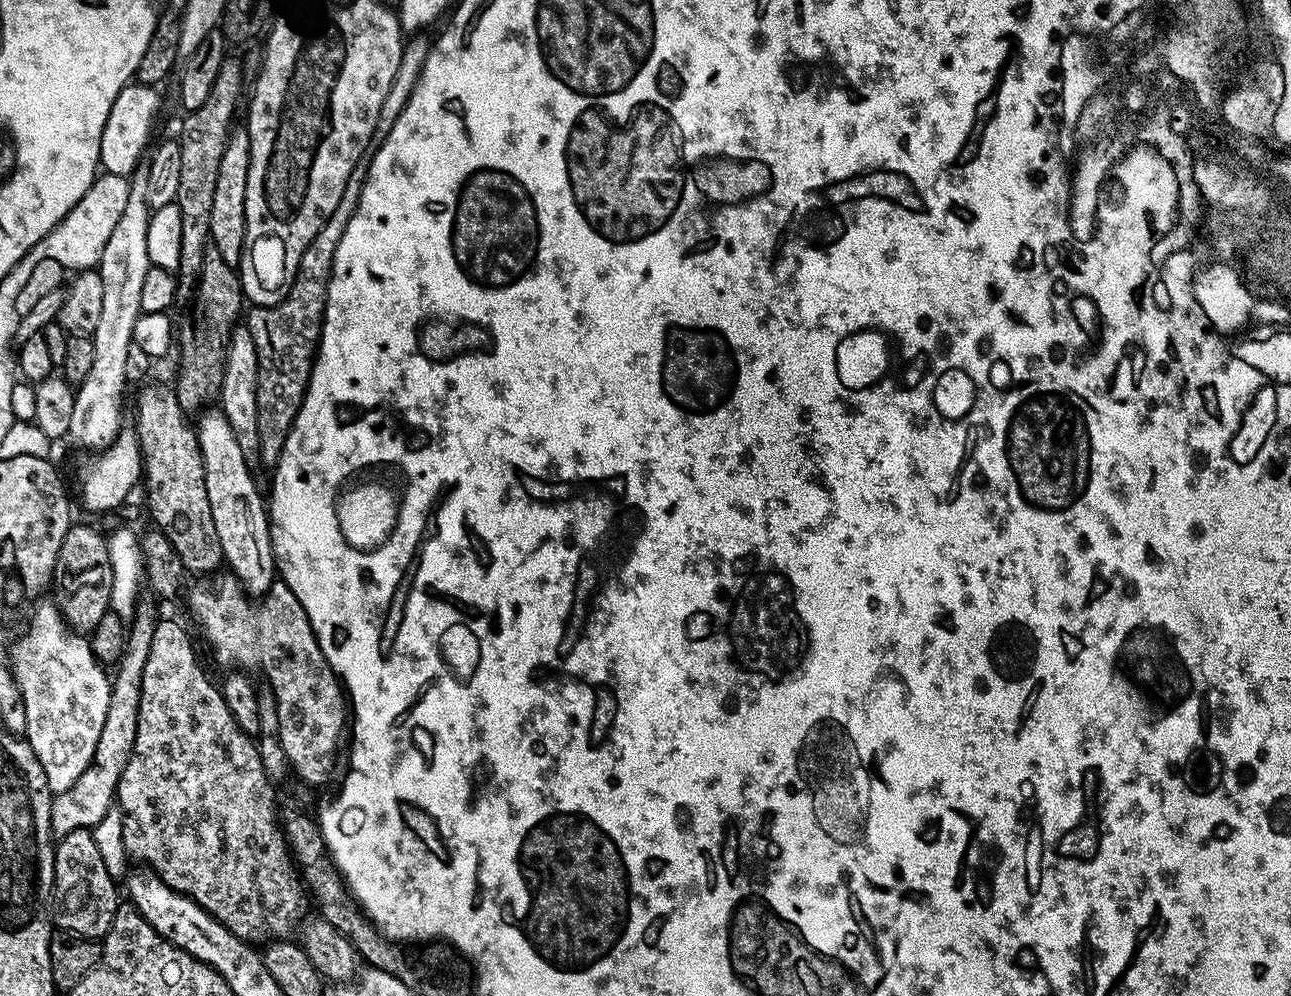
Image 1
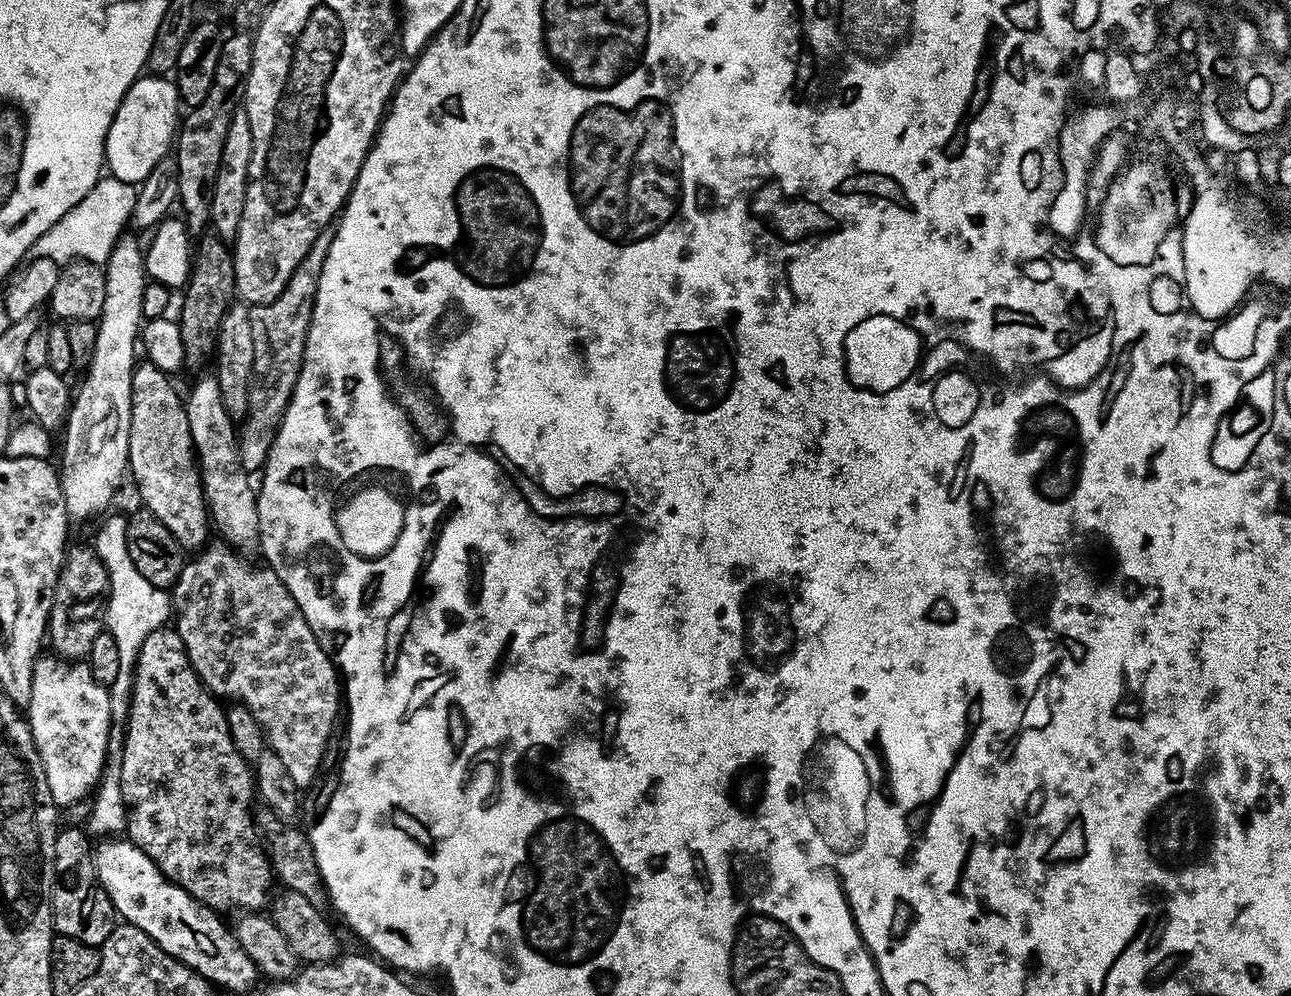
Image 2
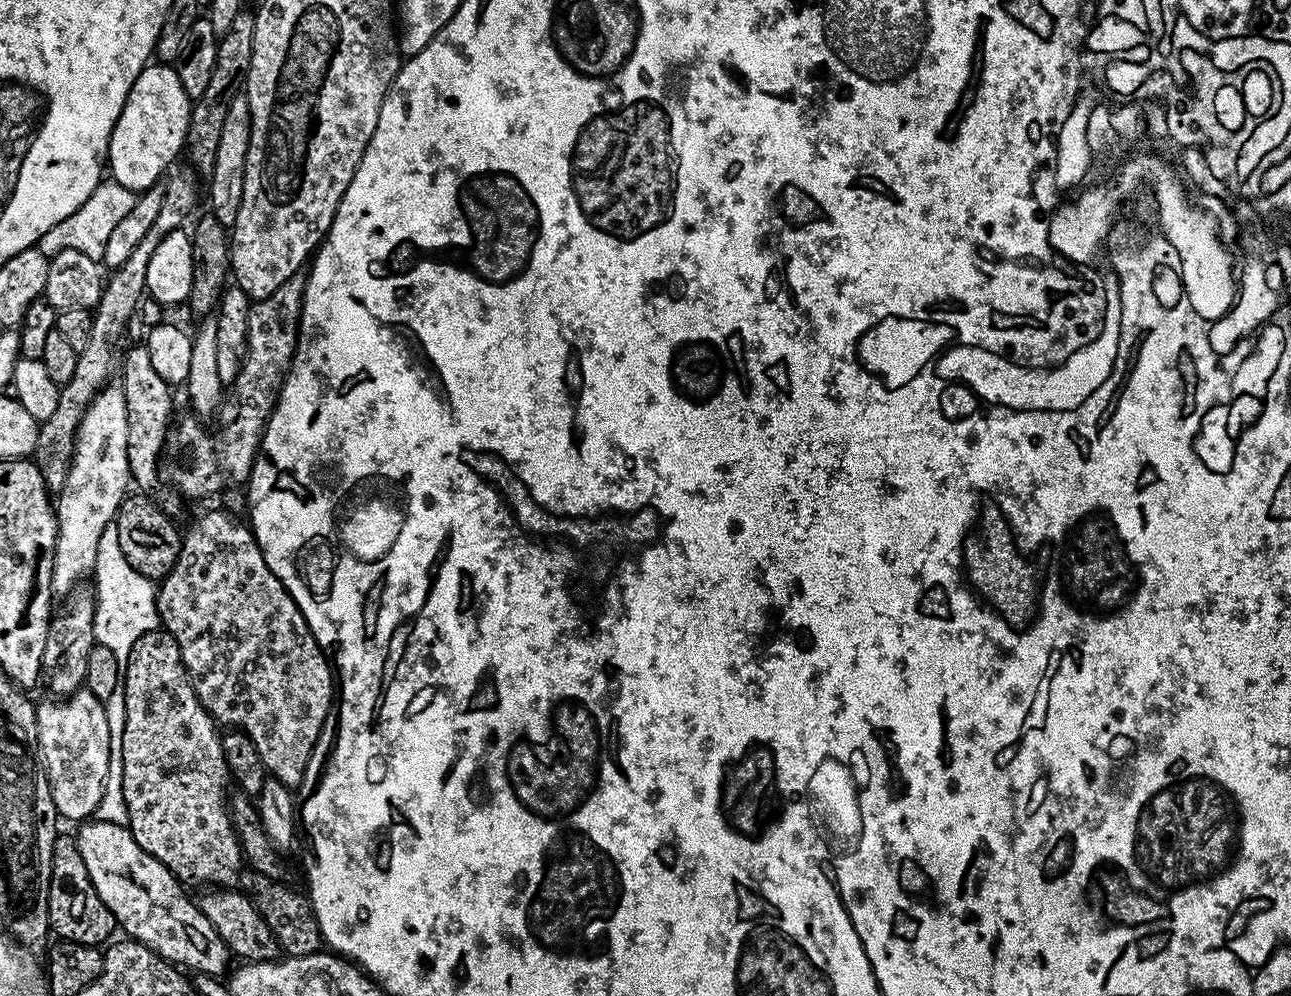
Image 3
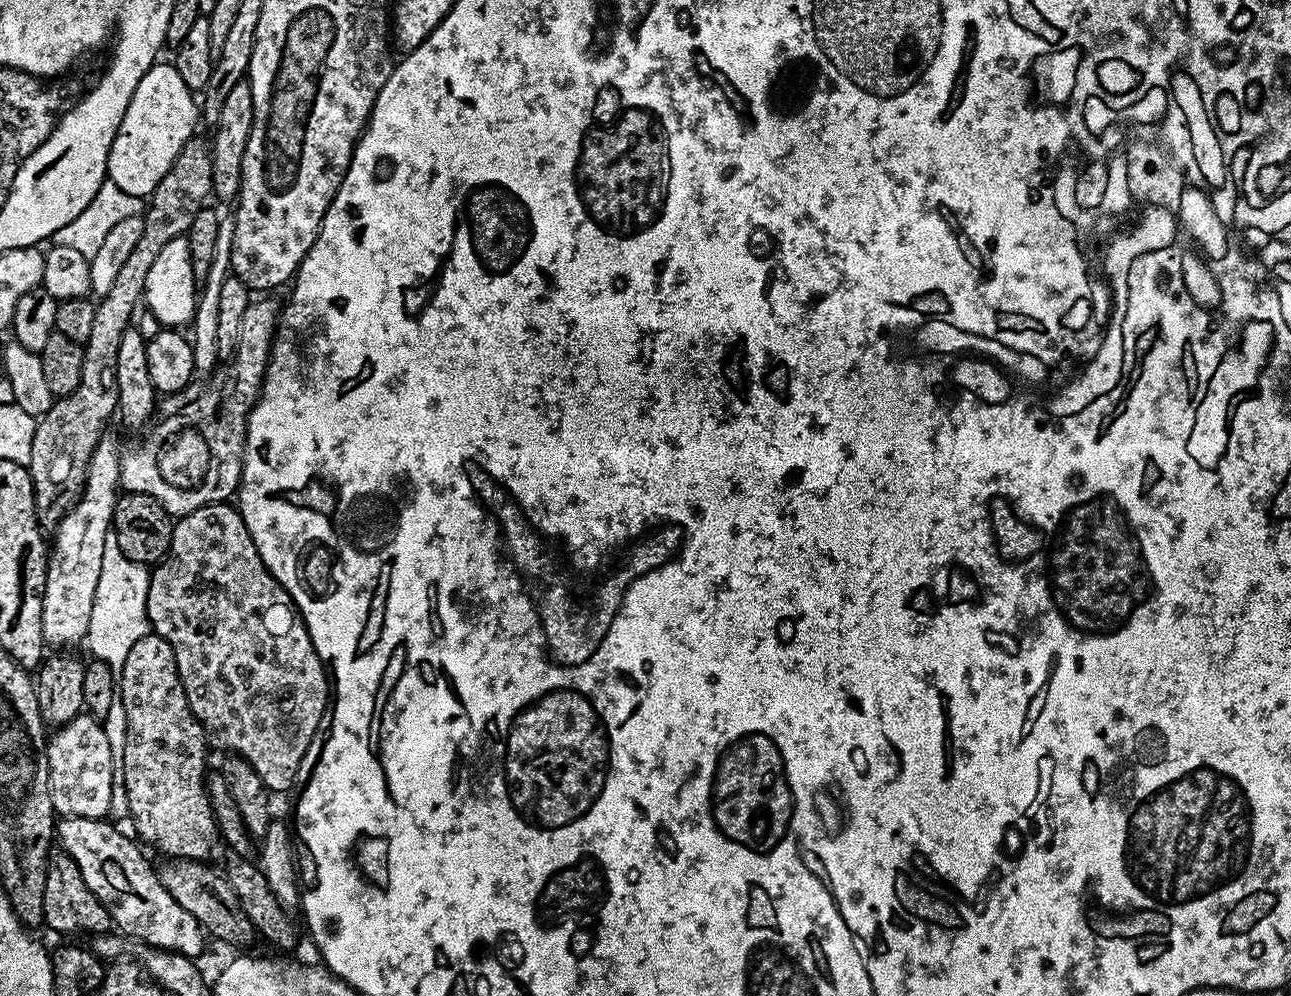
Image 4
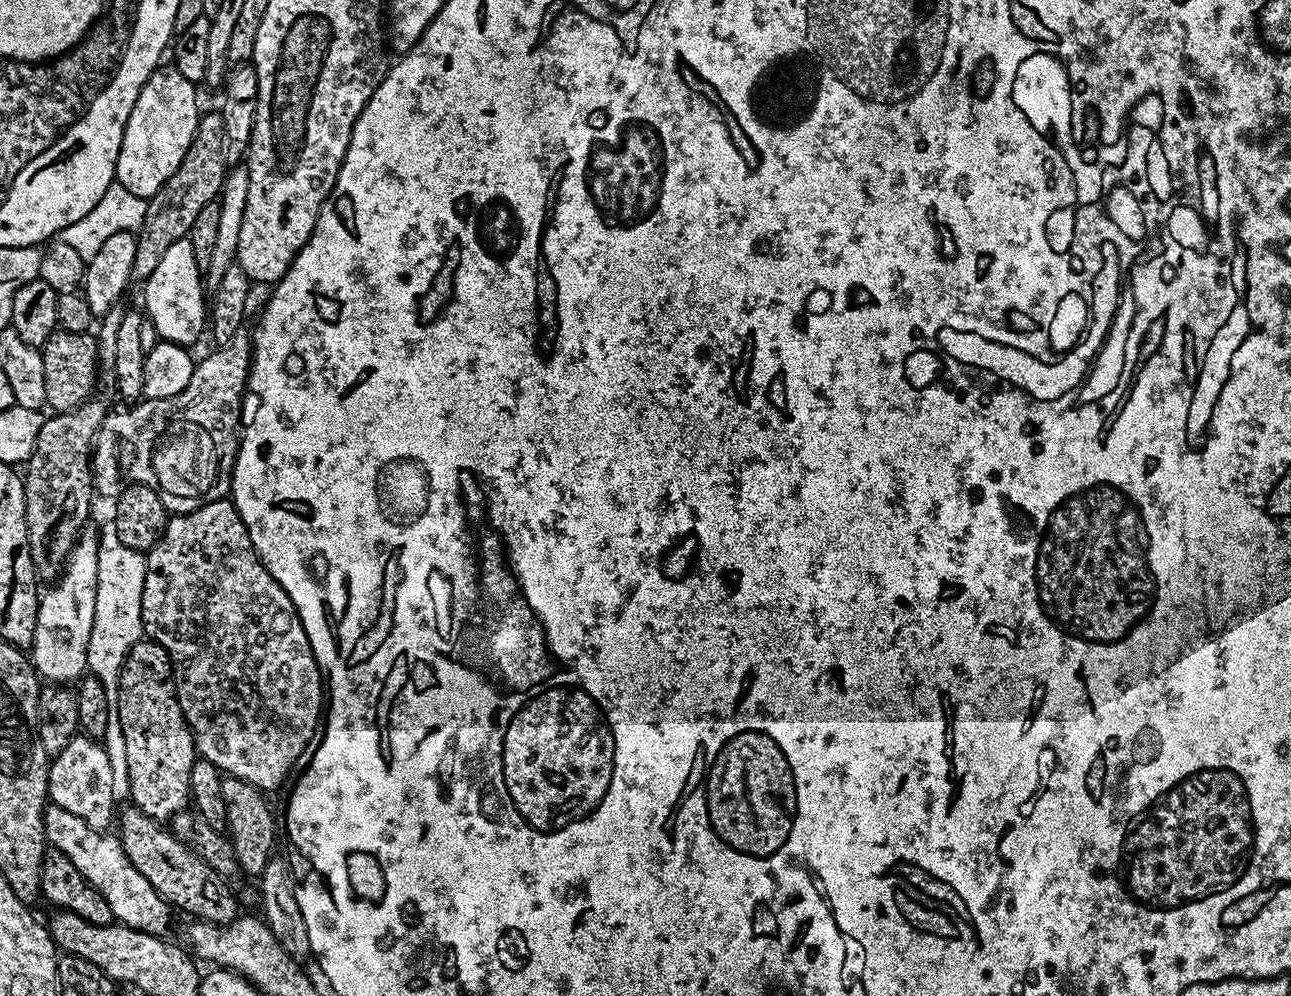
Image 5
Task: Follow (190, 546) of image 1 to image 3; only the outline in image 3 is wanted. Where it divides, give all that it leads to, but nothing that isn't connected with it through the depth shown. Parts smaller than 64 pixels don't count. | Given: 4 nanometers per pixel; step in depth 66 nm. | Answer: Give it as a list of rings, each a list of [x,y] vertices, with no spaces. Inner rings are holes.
[[[138,342],[124,356],[124,380],[126,398],[126,454],[128,455],[128,475],[140,490],[152,490],[160,476],[160,451],[169,443],[172,424],[172,392],[162,375],[154,370],[153,360],[144,342]]]

